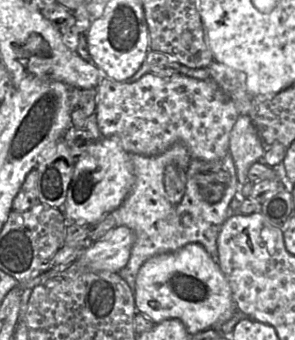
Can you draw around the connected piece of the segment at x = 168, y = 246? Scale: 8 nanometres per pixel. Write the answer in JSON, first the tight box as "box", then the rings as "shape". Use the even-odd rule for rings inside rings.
{"box":[112,142,238,291],"shape":[[[176,142],[170,146],[165,152],[155,156],[144,156],[140,154],[130,154],[135,182],[133,188],[123,203],[112,212],[117,226],[127,226],[135,233],[135,242],[131,250],[128,263],[119,271],[119,275],[134,291],[136,277],[141,266],[149,258],[176,251],[189,243],[201,244],[212,259],[218,263],[217,239],[222,224],[228,218],[228,206],[231,199],[234,197],[238,188],[238,180],[235,164],[231,154],[227,154],[222,161],[204,161],[191,158],[188,148],[182,142]],[[168,164],[175,164],[186,170],[186,188],[184,196],[179,204],[172,204],[168,199],[164,189],[164,170]],[[215,170],[224,170],[230,175],[230,180],[225,186],[225,191],[222,198],[216,203],[207,202],[200,191],[200,186],[195,181],[195,176],[202,172],[212,172]]]}

